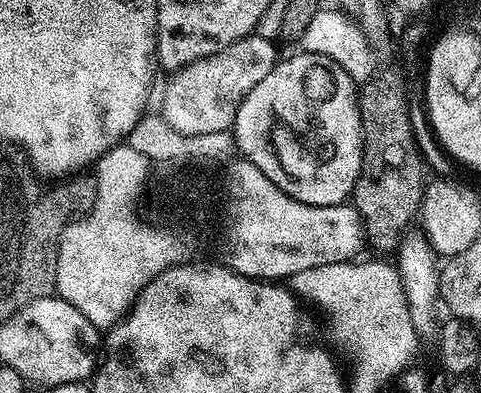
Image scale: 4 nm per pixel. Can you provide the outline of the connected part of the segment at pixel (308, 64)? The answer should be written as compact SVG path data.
M301 51L295 53L295 57L283 56L278 64L272 67L272 71L268 71L268 75L264 75L264 79L260 79L260 83L256 83L256 87L252 87L252 91L248 91L248 95L242 100L234 115L232 141L236 149L238 145L239 151L250 160L249 164L253 168L262 172L273 185L280 187L280 191L292 195L292 199L309 205L340 205L353 194L354 184L358 181L358 175L362 170L362 124L358 115L356 85L346 73L335 72L323 58L316 56L315 53Z

